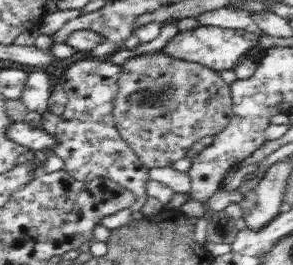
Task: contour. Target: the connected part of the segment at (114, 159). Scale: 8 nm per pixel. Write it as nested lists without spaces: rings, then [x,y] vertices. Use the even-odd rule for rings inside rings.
[[[91,55],[75,60],[64,70],[63,91],[67,103],[56,125],[56,140],[51,147],[54,154],[63,160],[62,170],[73,179],[89,183],[95,178],[109,178],[134,194],[134,207],[99,219],[99,226],[110,231],[128,225],[132,221],[131,214],[140,211],[148,198],[145,183],[150,179],[148,168],[123,141],[112,118],[117,81],[122,69],[123,66],[109,60],[109,56],[99,58]]]

